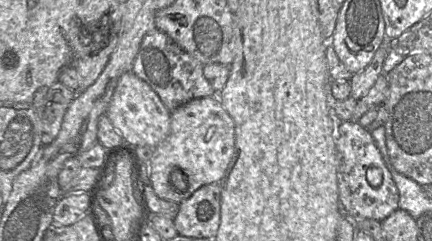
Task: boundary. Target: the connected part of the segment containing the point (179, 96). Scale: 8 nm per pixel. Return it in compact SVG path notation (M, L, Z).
M155 28L143 37L133 62L132 72L152 88L171 113L192 99L216 96L203 75L203 66L178 47L169 36Z

